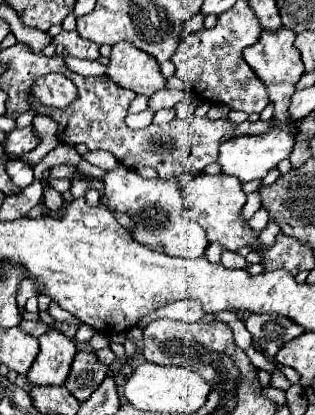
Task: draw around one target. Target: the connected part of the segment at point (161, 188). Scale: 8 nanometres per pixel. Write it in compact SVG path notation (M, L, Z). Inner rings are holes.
M119 165L111 171L105 171L103 177L105 183L105 207L127 213L135 221L135 231L131 233L133 239L145 245L153 245L163 249L169 255L181 255L181 257L201 257L209 245L205 231L187 219L183 215L181 207L181 191L179 191L179 179L143 179L135 171Z

